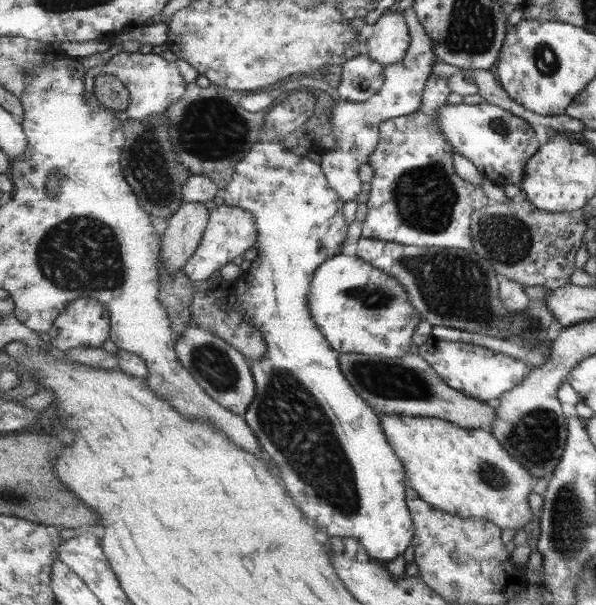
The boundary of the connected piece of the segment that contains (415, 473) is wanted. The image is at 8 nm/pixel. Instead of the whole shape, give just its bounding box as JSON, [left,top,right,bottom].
[382,415,537,529]

